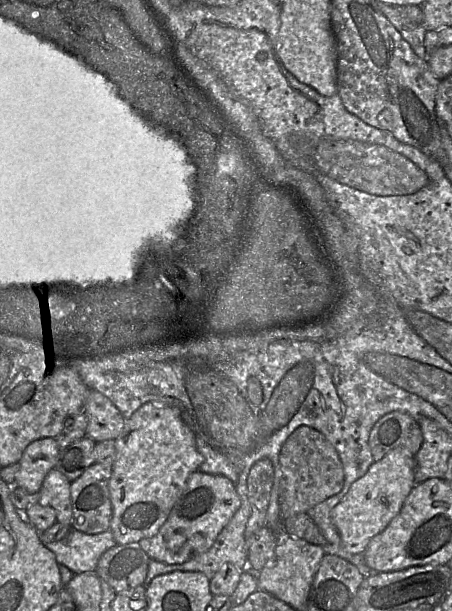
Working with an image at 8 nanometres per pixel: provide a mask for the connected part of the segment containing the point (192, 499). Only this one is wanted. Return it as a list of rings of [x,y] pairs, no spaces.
[[[194,472],[158,533],[139,543],[152,560],[182,564],[209,550],[241,506],[235,484],[222,475]]]

